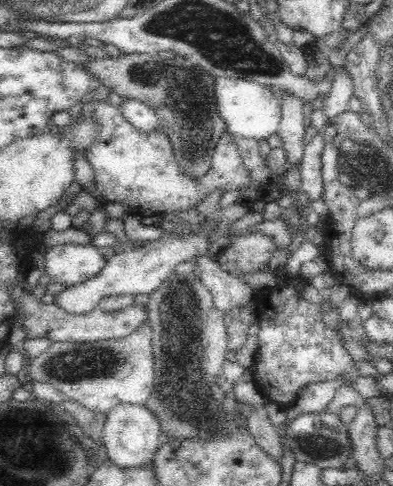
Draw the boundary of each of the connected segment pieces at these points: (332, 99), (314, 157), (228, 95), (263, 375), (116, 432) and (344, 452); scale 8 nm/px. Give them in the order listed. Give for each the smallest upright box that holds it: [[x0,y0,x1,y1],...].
[[322,62,354,120],[300,129,324,198],[215,78,282,140],[252,271,354,407],[102,403,161,468],[276,413,350,468]]

